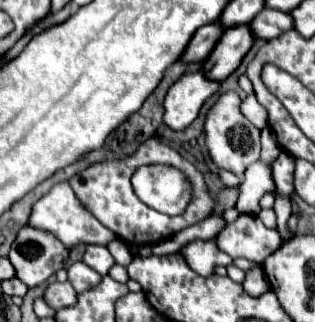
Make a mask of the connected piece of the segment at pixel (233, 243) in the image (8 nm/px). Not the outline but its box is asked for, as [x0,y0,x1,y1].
[215,214,281,264]

